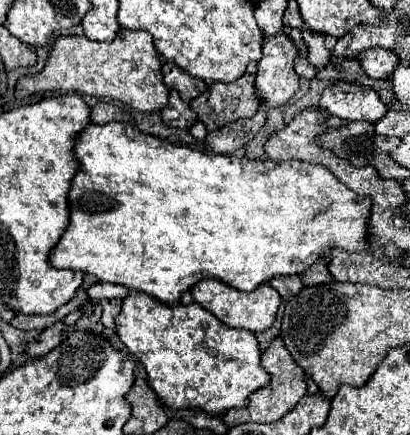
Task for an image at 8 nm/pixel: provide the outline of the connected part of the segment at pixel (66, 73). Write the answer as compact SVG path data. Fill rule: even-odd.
M120 28L118 38L112 42L94 42L86 36L60 36L52 44L52 52L44 70L18 82L16 100L26 100L34 94L44 96L76 92L120 100L140 112L156 112L166 108L170 94L162 78L162 56L158 54L150 32Z

